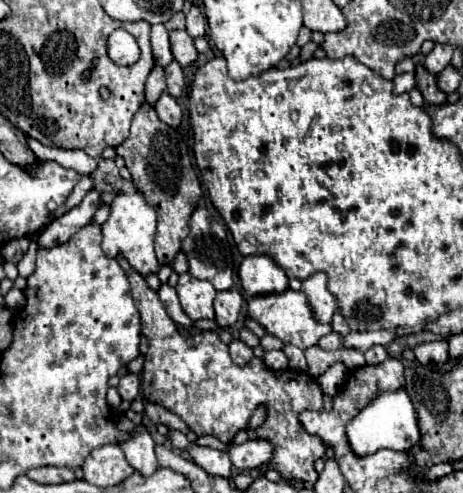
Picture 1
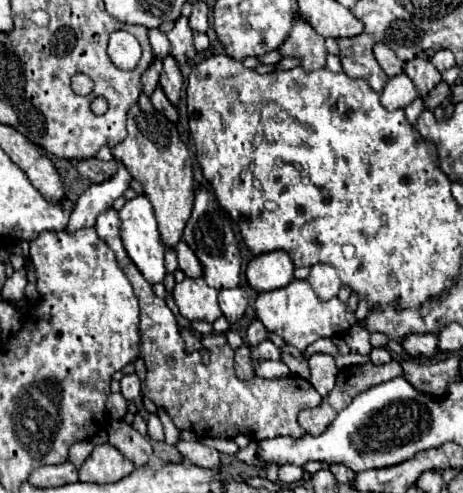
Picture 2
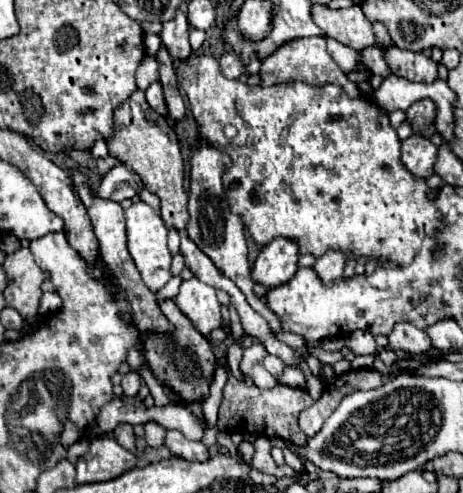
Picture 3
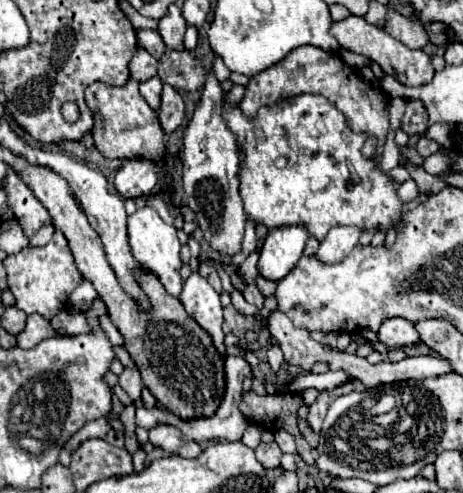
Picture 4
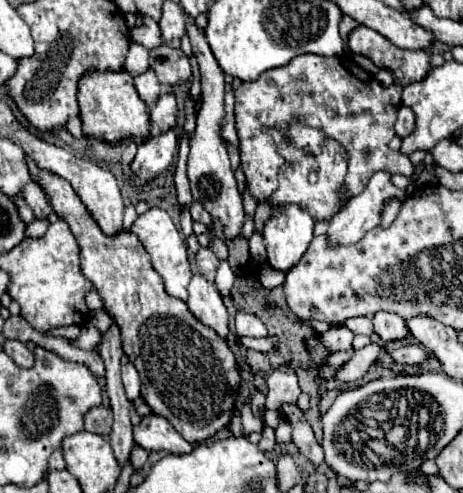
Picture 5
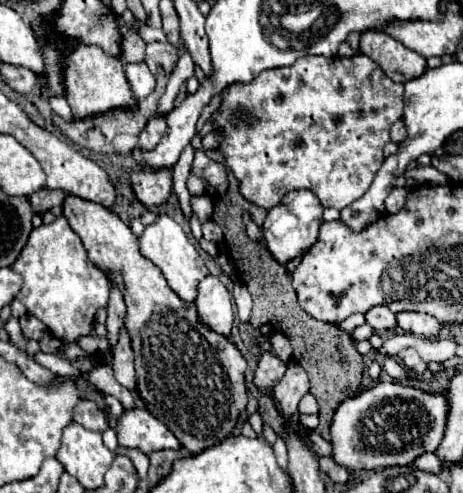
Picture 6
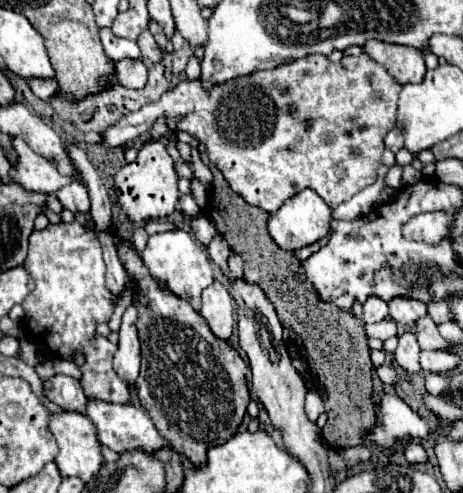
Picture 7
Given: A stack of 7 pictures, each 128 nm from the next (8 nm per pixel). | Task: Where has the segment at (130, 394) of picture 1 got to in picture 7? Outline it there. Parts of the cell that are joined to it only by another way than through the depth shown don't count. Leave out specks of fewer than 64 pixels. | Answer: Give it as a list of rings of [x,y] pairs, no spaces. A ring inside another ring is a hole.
[[[134,306],[126,308],[118,334],[120,334],[120,340],[118,340],[118,350],[114,354],[114,370],[126,384],[134,384],[140,368],[140,342],[136,332]]]

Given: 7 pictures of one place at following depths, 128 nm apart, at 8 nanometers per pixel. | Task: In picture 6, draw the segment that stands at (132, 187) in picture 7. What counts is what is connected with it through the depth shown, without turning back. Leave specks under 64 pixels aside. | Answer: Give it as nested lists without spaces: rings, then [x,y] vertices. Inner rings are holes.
[[[164,116],[150,118],[146,128],[140,132],[140,148],[142,150],[152,150],[160,142],[164,130],[166,130],[166,118]],[[144,168],[144,172],[132,172],[130,182],[134,186],[136,198],[144,206],[158,206],[158,204],[164,204],[170,196],[172,170],[168,170],[168,168],[162,168],[162,170]]]

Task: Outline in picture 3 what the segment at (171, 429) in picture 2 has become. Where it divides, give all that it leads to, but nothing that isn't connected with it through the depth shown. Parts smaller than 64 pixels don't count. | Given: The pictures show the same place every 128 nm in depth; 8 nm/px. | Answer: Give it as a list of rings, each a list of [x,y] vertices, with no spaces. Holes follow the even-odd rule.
[[[142,364],[136,372],[143,378],[149,387],[150,394],[154,399],[154,405],[165,406],[170,402],[168,395],[164,391],[164,387],[157,381],[145,364]]]

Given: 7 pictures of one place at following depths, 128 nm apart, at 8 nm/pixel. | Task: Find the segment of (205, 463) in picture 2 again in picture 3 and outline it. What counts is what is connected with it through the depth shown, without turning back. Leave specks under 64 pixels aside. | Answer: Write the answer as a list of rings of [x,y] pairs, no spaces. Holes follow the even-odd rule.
[[[168,430],[166,432],[166,442],[164,442],[172,454],[184,458],[184,460],[194,460],[194,462],[204,462],[210,458],[210,450],[202,442],[194,442],[184,438],[178,430]]]

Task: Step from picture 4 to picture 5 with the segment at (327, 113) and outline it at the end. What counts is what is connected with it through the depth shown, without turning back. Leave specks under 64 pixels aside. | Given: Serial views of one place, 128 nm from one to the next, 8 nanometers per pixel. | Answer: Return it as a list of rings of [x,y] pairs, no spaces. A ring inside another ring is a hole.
[[[292,120],[290,126],[282,132],[276,128],[268,130],[274,138],[274,144],[278,146],[278,152],[286,158],[286,164],[278,172],[280,186],[278,190],[264,200],[268,206],[288,206],[296,204],[310,216],[314,216],[316,222],[330,222],[340,208],[344,208],[346,200],[340,198],[340,192],[344,190],[344,176],[348,172],[348,152],[344,152],[344,146],[336,142],[334,138],[328,138],[322,130],[310,128],[300,120]],[[310,172],[318,174],[318,182],[308,182]]]

